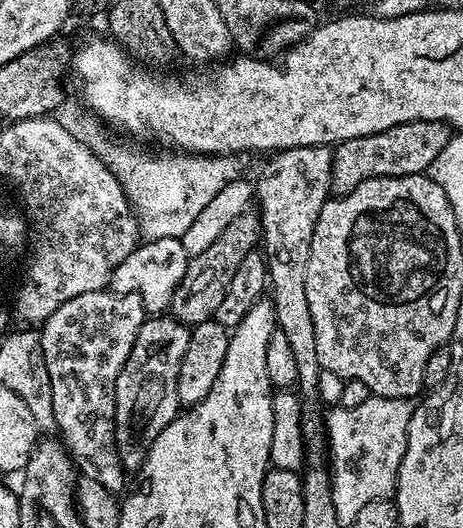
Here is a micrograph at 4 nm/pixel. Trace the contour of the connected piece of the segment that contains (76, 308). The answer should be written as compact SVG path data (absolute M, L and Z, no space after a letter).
M108 289L98 290L97 292L85 292L84 295L73 296L71 300L67 300L57 311L53 312L53 316L49 316L47 321L42 323L41 333L38 335L41 340L41 348L45 356L45 368L49 372L49 384L51 385L51 399L53 400L53 416L57 430L60 430L60 439L67 449L72 462L76 466L78 473L86 480L101 484L102 487L114 495L120 495L125 482L125 471L119 463L119 454L116 452L115 444L115 418L116 418L116 382L117 376L120 375L121 368L128 359L129 352L132 351L133 341L137 338L137 332L140 331L141 324L147 319L147 313L144 308L143 301L139 293L117 294Z

